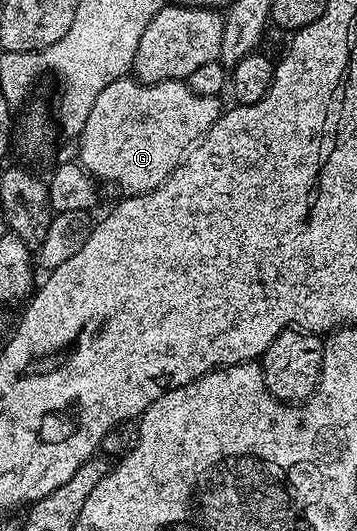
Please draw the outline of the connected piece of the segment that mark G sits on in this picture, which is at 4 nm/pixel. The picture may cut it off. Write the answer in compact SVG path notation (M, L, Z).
M132 76L114 80L98 94L98 100L86 116L86 128L82 128L78 145L78 162L93 179L102 178L118 186L128 186L127 193L146 194L150 190L159 190L160 185L171 176L184 161L186 155L199 143L200 139L220 119L221 99L217 96L202 96L188 87L187 81L141 82Z

